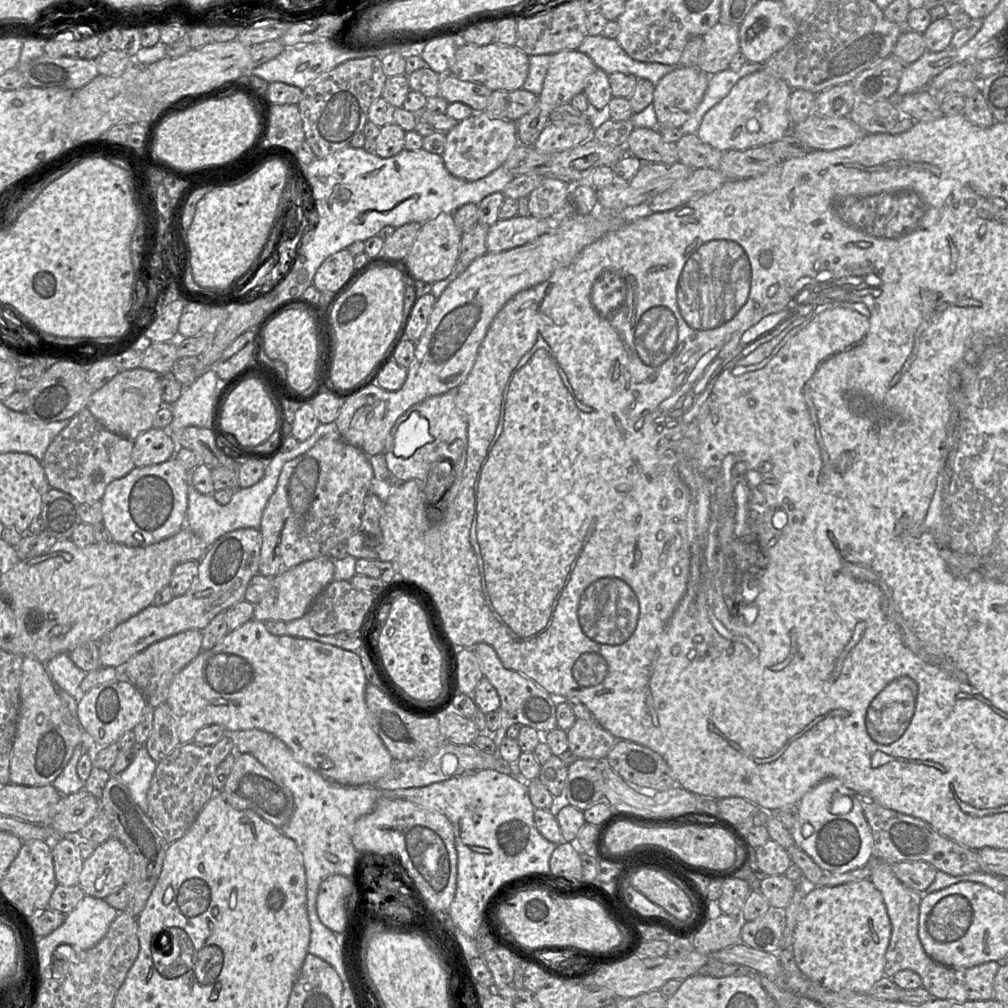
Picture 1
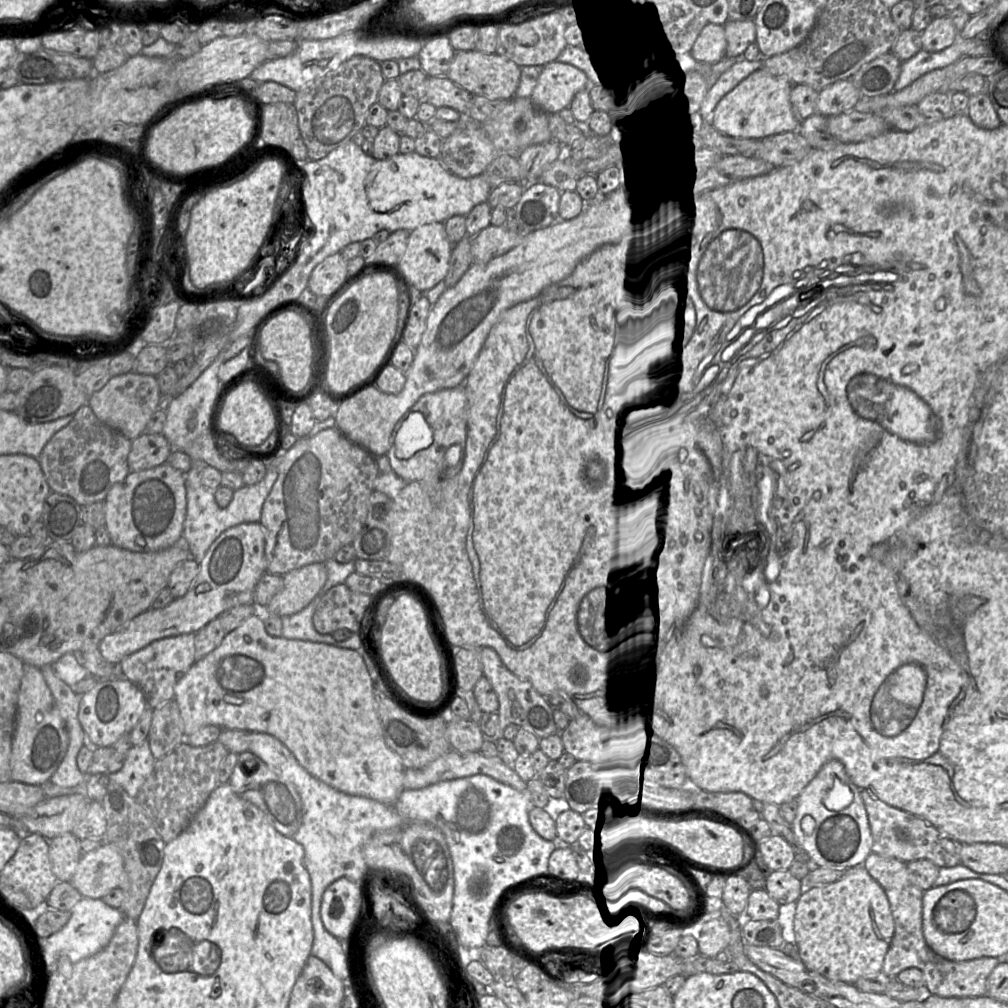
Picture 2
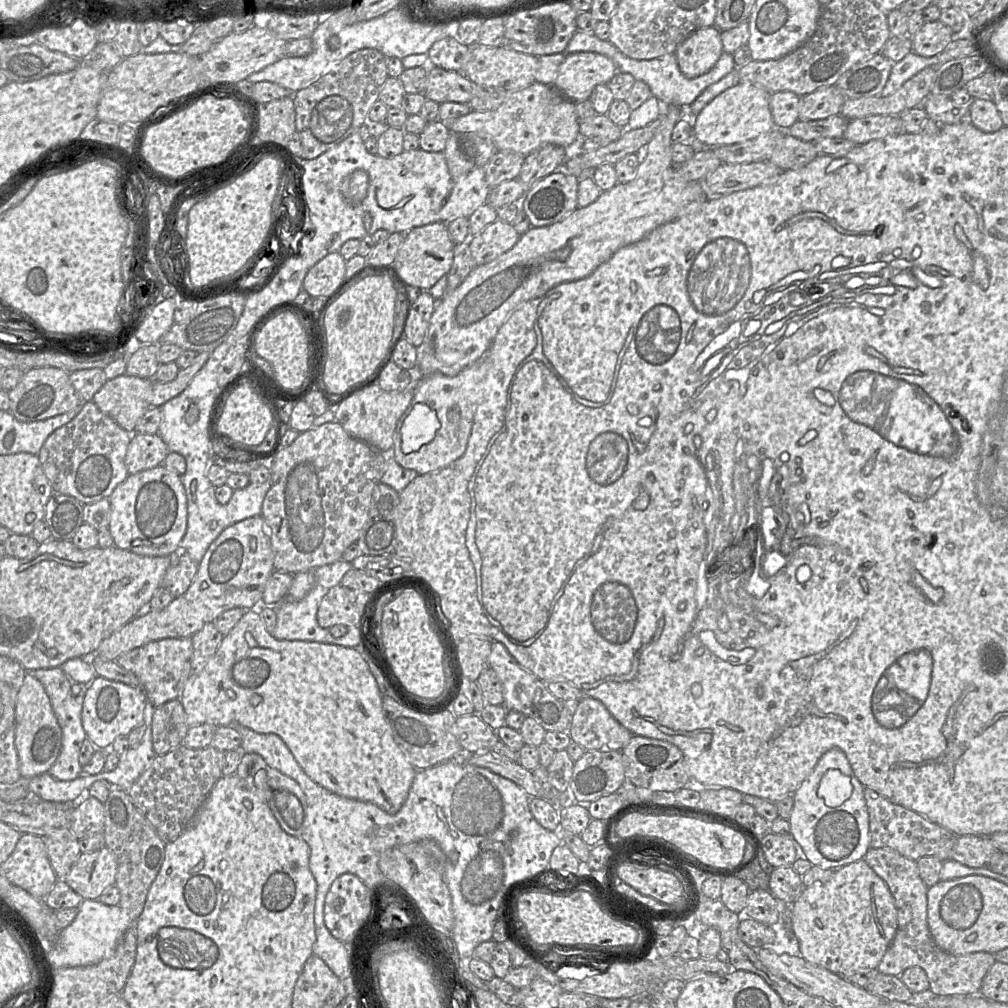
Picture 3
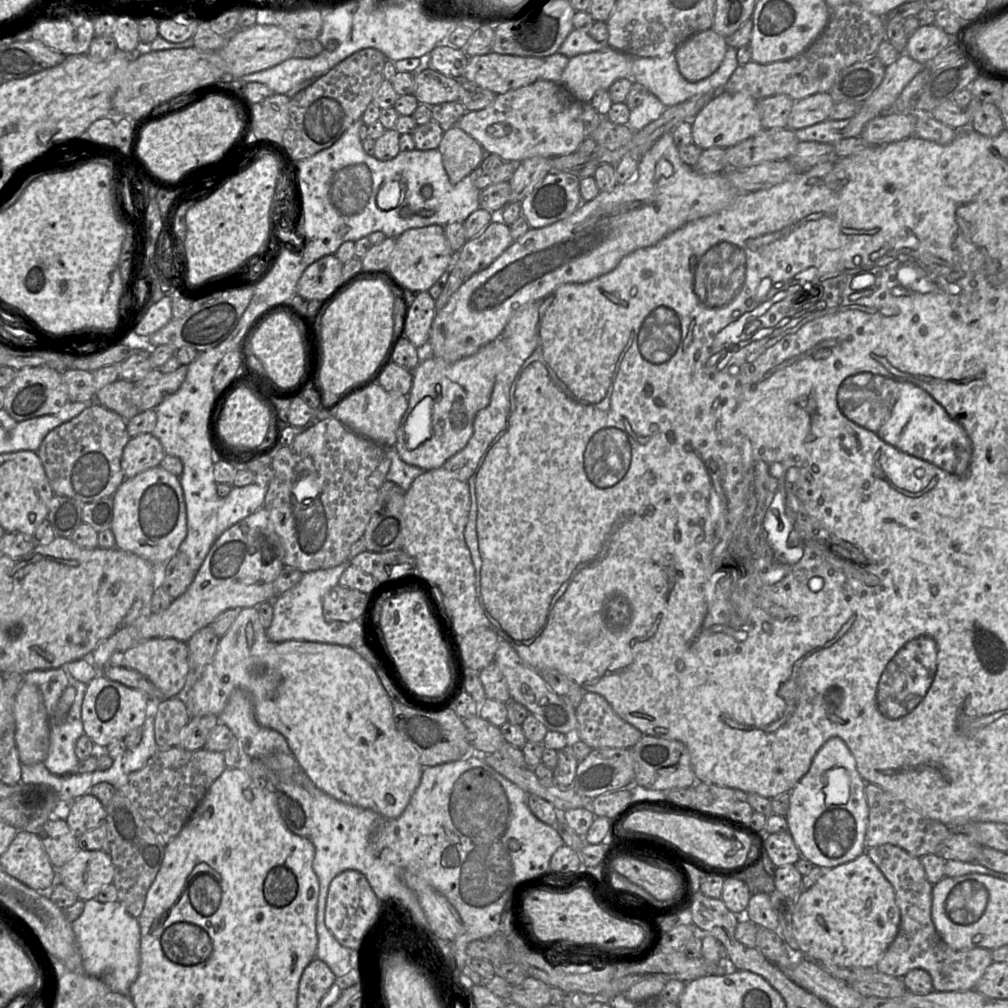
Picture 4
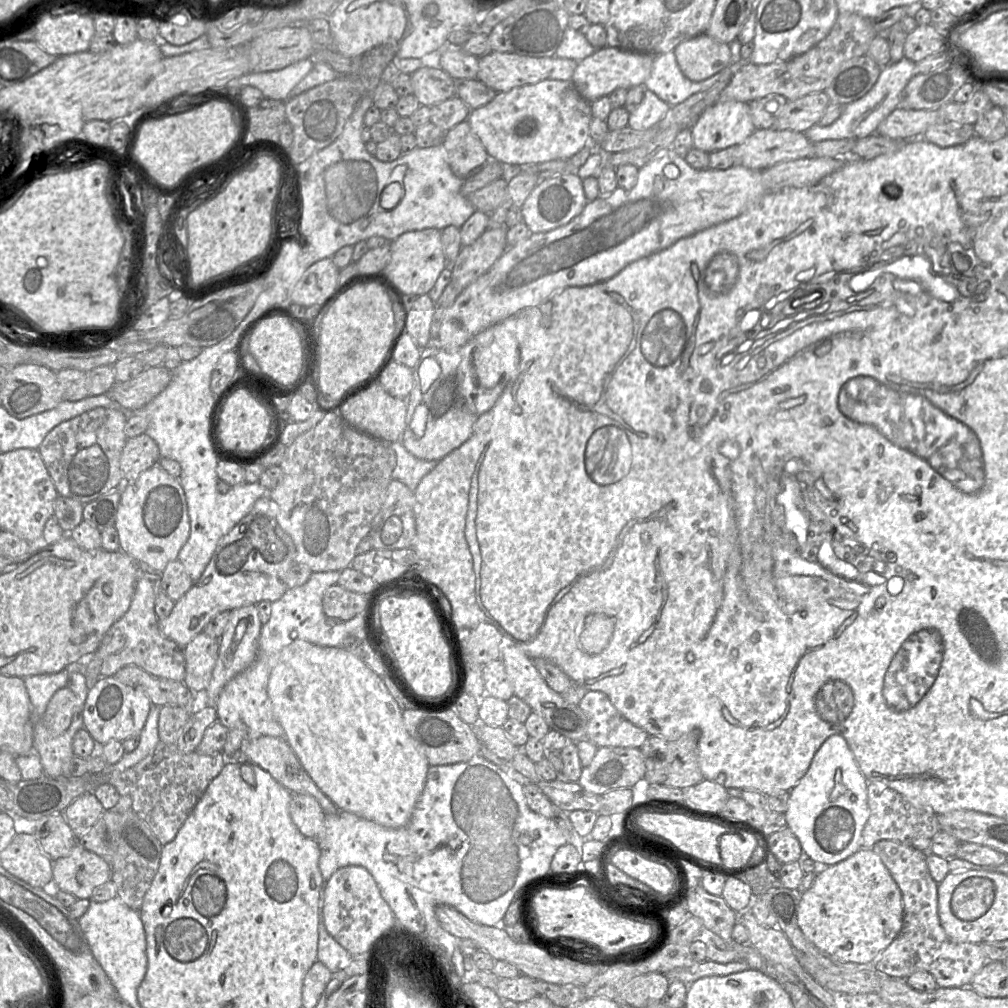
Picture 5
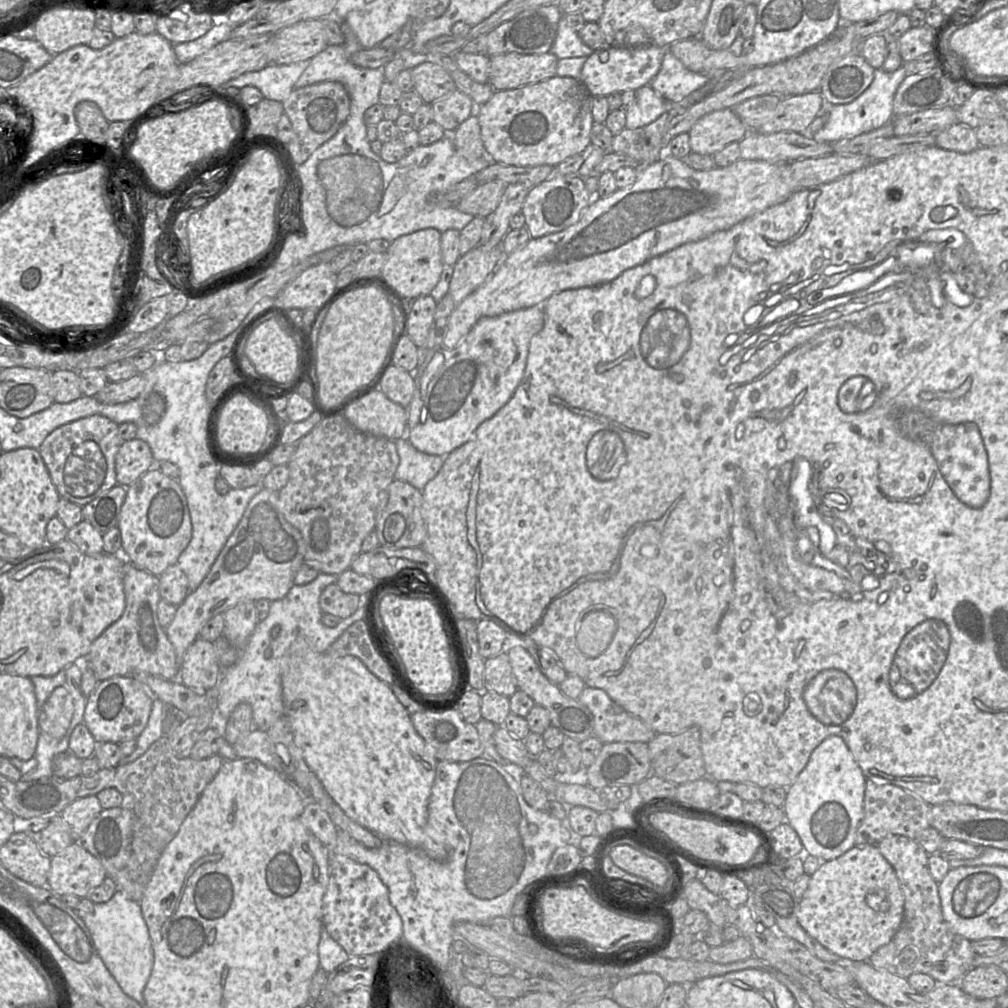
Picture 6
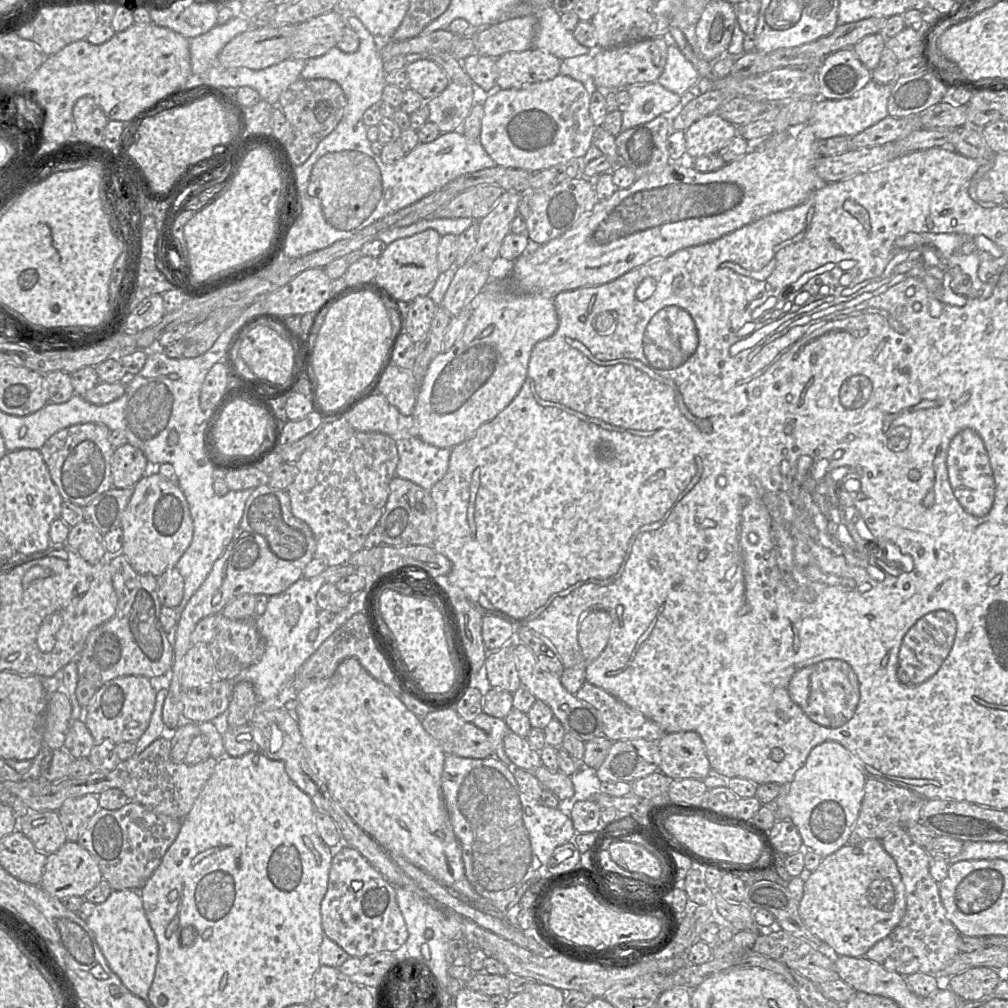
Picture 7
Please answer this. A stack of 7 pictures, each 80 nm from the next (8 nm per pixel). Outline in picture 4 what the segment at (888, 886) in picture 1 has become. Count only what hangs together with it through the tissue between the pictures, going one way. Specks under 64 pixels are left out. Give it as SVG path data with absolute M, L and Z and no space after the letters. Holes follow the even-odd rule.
M891 844L867 848L865 852L893 886L901 913L898 933L875 969L901 979L912 969L924 969L932 978L933 990L939 992L975 989L978 980L993 962L992 950L954 950L942 940L931 917L933 884L927 880L921 859Z

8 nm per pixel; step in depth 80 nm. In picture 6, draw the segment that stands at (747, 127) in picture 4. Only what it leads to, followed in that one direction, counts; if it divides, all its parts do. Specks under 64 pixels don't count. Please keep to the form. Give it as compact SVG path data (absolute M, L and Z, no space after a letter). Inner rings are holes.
M732 108L701 117L688 131L691 151L714 155L732 142L739 142L749 132Z

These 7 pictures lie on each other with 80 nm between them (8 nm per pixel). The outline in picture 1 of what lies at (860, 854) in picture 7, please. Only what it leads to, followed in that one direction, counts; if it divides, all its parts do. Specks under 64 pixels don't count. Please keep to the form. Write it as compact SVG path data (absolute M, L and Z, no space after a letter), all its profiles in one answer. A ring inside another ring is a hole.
M870 879L845 883L837 886L810 886L800 903L795 929L793 931L792 953L799 970L811 981L834 992L852 991L857 994L868 994L872 986L885 976L885 953L891 937L891 922L879 890Z

